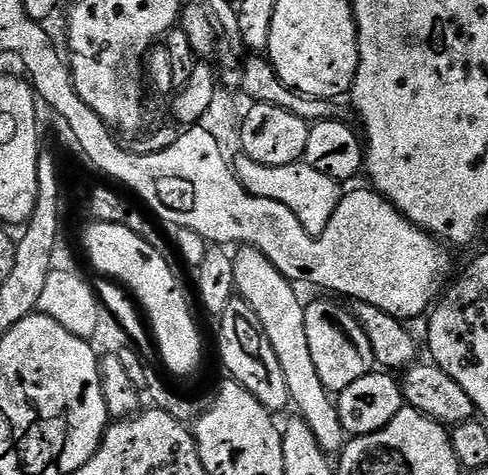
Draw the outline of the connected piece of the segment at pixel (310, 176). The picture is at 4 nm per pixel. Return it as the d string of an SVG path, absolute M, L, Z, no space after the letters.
M234 153L231 158L233 173L241 182L242 188L249 194L254 194L267 200L275 200L279 204L287 204L295 216L299 216L299 224L307 233L314 236L323 232L335 216L335 208L343 197L342 187L331 176L323 176L323 172L315 172L305 161L295 164L283 164L282 166L268 166L267 164L255 164L243 153Z

